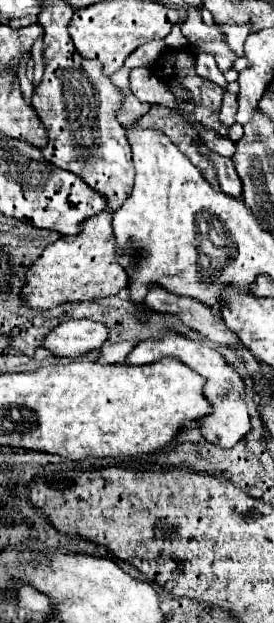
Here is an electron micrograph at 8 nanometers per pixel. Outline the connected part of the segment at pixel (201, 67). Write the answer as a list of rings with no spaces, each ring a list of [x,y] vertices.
[[[207,53],[197,55],[197,59],[195,59],[195,71],[197,71],[199,77],[209,79],[209,81],[217,83],[219,87],[227,87],[227,81],[225,81],[223,73],[219,71],[219,67],[217,67],[213,55],[207,55]]]

